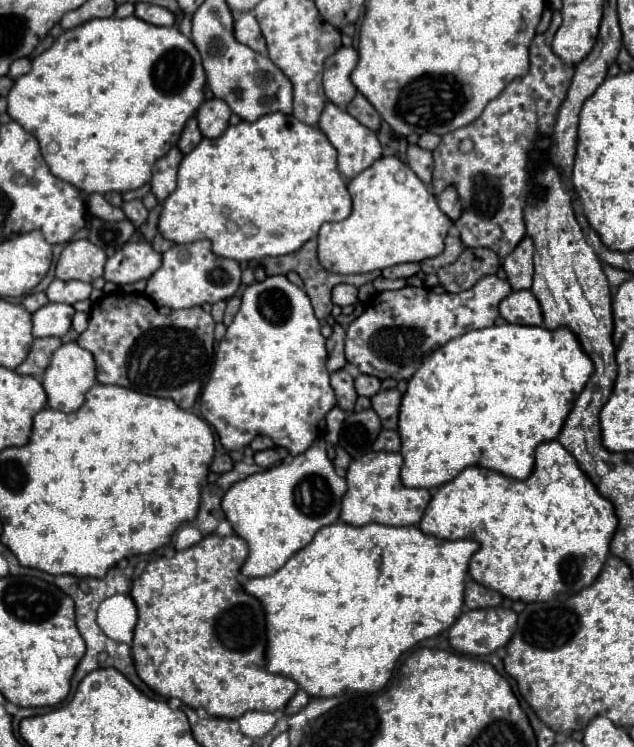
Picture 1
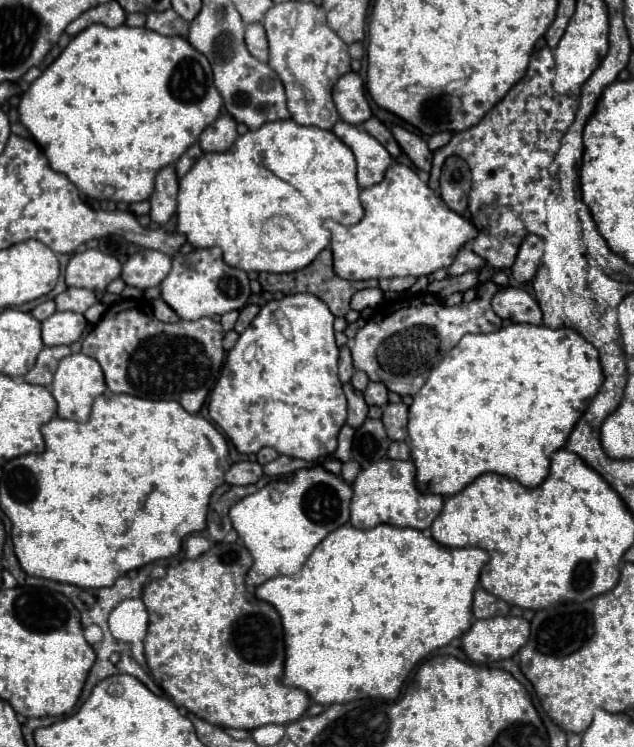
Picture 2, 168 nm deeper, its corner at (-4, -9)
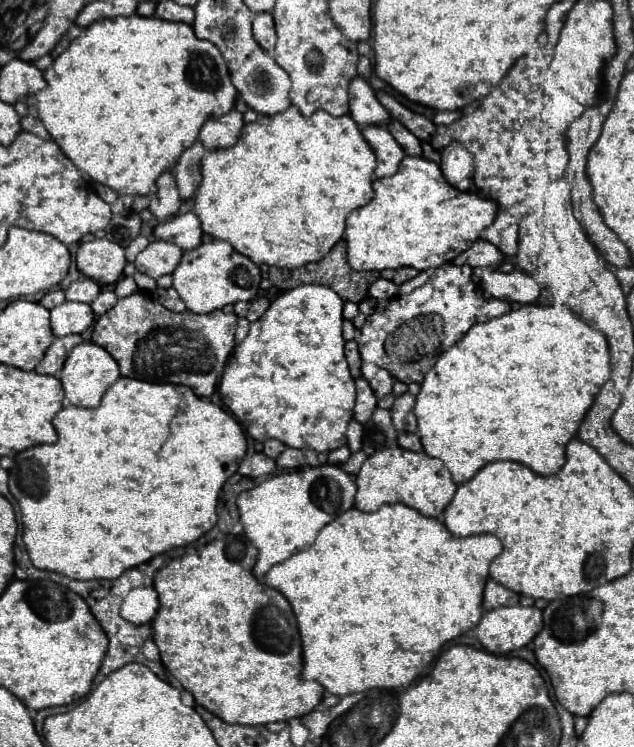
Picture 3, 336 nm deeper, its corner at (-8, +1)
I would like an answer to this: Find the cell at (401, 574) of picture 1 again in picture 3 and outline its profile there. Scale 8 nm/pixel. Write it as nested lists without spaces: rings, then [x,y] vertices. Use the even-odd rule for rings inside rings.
[[[384,504],[380,510],[376,510],[372,514],[360,512],[358,508],[350,508],[348,512],[336,516],[330,524],[326,524],[320,530],[320,534],[312,546],[292,554],[288,560],[272,566],[270,572],[266,574],[266,584],[280,590],[292,604],[292,612],[298,620],[300,638],[302,638],[302,646],[304,646],[304,658],[302,658],[304,660],[304,668],[302,668],[304,680],[316,680],[330,694],[336,694],[342,698],[346,694],[364,692],[364,690],[372,690],[372,688],[404,688],[404,686],[408,686],[420,672],[424,672],[430,666],[430,662],[436,658],[436,654],[444,642],[454,640],[464,630],[474,628],[484,614],[482,594],[484,594],[484,582],[488,578],[490,564],[502,550],[504,548],[502,548],[498,536],[476,534],[476,536],[456,538],[448,532],[448,528],[440,520],[422,516],[420,512],[408,508],[406,504]],[[418,570],[420,570],[418,580],[406,580],[406,574],[412,574]]]

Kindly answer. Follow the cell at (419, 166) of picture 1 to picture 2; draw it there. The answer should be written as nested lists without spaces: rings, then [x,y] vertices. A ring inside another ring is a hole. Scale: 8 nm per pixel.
[[[394,126],[392,134],[394,134],[396,142],[400,144],[402,152],[414,162],[414,166],[418,170],[430,172],[430,168],[432,168],[432,152],[428,150],[428,144],[420,136],[416,136],[416,134],[400,128],[400,126]]]

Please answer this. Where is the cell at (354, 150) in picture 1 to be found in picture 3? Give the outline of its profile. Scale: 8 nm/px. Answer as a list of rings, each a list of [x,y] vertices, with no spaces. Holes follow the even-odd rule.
[[[372,124],[362,130],[364,140],[370,144],[370,148],[376,152],[376,178],[386,178],[396,172],[400,160],[404,158],[404,152],[400,144],[392,138],[392,134],[386,130],[384,124]]]

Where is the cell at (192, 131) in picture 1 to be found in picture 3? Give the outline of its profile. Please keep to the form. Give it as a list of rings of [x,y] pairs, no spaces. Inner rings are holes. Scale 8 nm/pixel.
[[[196,140],[184,154],[180,156],[180,162],[172,168],[172,174],[176,178],[176,188],[180,196],[192,198],[196,194],[196,188],[200,186],[200,158],[206,154],[200,140]]]

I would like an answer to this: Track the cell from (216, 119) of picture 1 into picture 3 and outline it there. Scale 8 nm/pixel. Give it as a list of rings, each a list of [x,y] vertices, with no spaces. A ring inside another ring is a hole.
[[[230,110],[218,118],[208,118],[198,134],[198,140],[204,144],[206,150],[214,148],[230,148],[236,144],[244,126],[244,118],[238,110]]]

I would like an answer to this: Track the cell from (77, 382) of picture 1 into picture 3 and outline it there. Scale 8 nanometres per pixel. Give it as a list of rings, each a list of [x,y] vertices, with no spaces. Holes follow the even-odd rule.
[[[80,342],[72,352],[68,354],[62,370],[60,370],[60,382],[64,386],[66,398],[74,406],[84,406],[84,408],[96,408],[102,400],[102,394],[110,384],[118,380],[118,364],[112,360],[112,356],[100,348],[98,344],[92,342]]]

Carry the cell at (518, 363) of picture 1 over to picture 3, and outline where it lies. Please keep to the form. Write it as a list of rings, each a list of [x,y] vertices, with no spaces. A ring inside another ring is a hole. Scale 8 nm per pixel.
[[[526,304],[526,306],[520,306],[516,310],[508,310],[506,314],[498,316],[498,318],[474,324],[452,348],[448,348],[438,358],[436,366],[426,372],[424,382],[420,384],[420,392],[416,396],[416,406],[414,406],[414,414],[418,418],[418,434],[420,434],[424,452],[434,456],[434,458],[440,458],[448,466],[448,470],[452,472],[452,478],[456,484],[468,482],[480,468],[484,468],[486,464],[496,462],[496,460],[520,462],[520,464],[526,464],[528,468],[532,468],[536,474],[552,476],[564,464],[566,444],[576,436],[578,426],[580,426],[586,410],[592,406],[596,392],[600,392],[600,388],[608,380],[610,380],[610,364],[608,364],[606,338],[594,326],[590,326],[586,320],[576,316],[576,312],[572,312],[568,308],[562,310],[556,306],[538,306],[538,304]]]

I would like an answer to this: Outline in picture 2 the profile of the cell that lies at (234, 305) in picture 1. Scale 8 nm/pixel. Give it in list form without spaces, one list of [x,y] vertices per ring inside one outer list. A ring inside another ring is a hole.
[[[248,304],[248,306],[244,306],[242,310],[240,310],[240,316],[238,316],[238,322],[236,322],[236,326],[234,326],[234,330],[240,334],[240,332],[244,332],[246,328],[248,328],[248,324],[252,322],[252,318],[258,314],[258,306],[254,306],[254,304]]]

